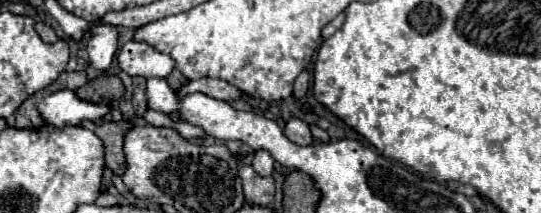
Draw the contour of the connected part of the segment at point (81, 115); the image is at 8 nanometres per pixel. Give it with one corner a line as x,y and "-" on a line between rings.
63,89
39,103
39,115
45,119
47,125
53,127
67,127
79,125
81,121
97,121
103,119
111,111
111,105
91,103
77,97
75,91

